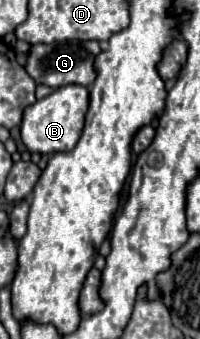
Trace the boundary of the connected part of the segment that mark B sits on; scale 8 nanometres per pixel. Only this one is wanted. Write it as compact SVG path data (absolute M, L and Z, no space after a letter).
M60 86L50 96L36 100L24 110L22 124L20 124L20 138L30 152L40 154L54 154L72 150L82 134L84 116L88 110L88 90L84 86Z

